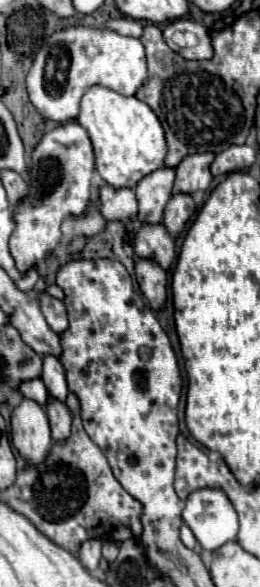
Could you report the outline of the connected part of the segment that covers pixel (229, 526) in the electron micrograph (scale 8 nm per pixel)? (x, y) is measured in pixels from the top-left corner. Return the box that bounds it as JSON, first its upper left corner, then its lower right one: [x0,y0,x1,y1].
[182,487,238,551]

